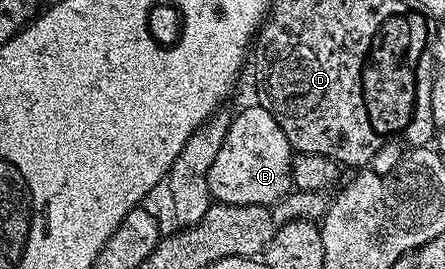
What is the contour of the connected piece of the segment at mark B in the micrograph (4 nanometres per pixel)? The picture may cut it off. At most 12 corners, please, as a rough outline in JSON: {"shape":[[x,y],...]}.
{"shape":[[262,105],[231,117],[212,198],[269,205],[292,192],[293,150]]}

